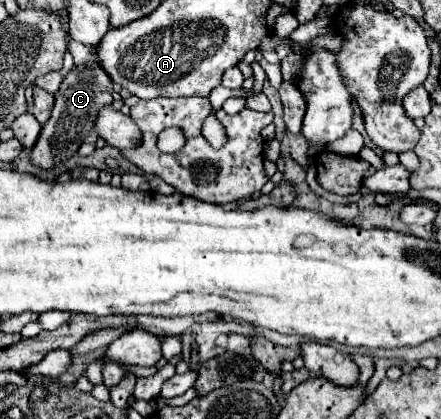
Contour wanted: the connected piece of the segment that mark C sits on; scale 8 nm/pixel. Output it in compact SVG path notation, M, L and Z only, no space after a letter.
M70 44L68 52L74 56L74 68L62 80L56 96L56 104L52 110L52 118L42 126L40 138L32 148L32 162L44 170L52 170L56 164L66 162L72 154L78 152L84 138L96 124L96 116L104 106L112 104L112 78L100 66L96 46Z

